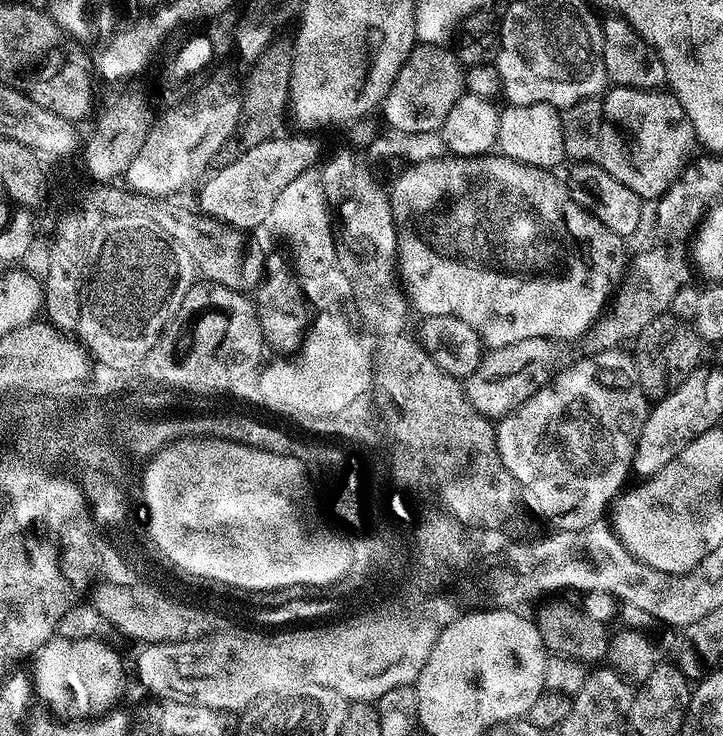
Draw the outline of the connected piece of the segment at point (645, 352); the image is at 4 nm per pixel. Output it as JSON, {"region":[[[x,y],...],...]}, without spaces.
{"region":[[[671,313],[654,318],[632,342],[634,347],[634,366],[632,372],[636,383],[644,394],[658,398],[673,391],[677,384],[697,369],[697,362],[704,350],[703,341],[695,329]]]}

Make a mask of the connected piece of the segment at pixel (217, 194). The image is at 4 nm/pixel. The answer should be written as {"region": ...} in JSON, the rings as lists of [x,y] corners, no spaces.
{"region":[[[277,134],[266,142],[258,142],[258,146],[254,146],[254,150],[246,150],[242,158],[217,167],[217,172],[213,171],[199,185],[199,211],[205,217],[239,230],[256,228],[264,219],[267,221],[282,190],[298,174],[317,163],[316,146],[310,137],[284,135]]]}

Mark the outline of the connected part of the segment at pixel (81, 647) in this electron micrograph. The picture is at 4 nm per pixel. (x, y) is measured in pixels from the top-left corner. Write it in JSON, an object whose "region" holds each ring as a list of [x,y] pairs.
{"region":[[[54,636],[35,653],[34,674],[32,673],[35,695],[48,704],[48,709],[55,717],[63,720],[89,719],[96,710],[113,709],[122,692],[124,670],[119,656],[113,648],[100,641],[99,637],[90,639],[62,639]]]}

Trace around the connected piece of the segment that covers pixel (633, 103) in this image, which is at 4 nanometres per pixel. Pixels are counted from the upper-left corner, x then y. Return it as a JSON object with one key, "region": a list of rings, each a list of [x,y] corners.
{"region":[[[612,86],[603,93],[604,121],[598,163],[645,202],[667,192],[693,159],[696,131],[678,98],[668,90]]]}

